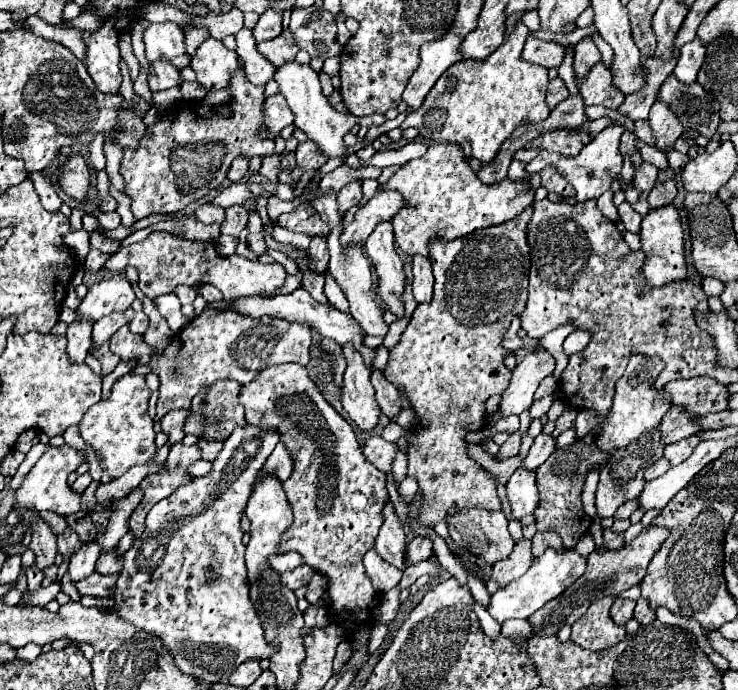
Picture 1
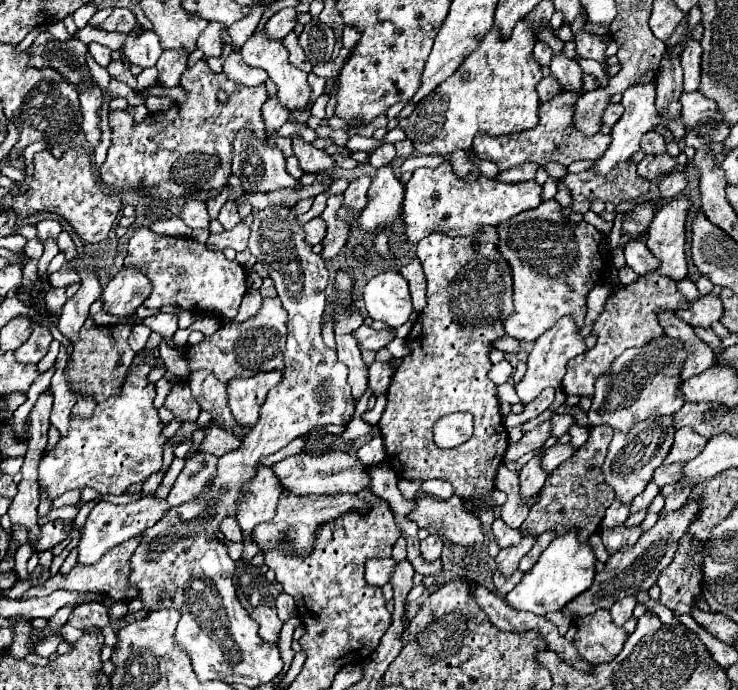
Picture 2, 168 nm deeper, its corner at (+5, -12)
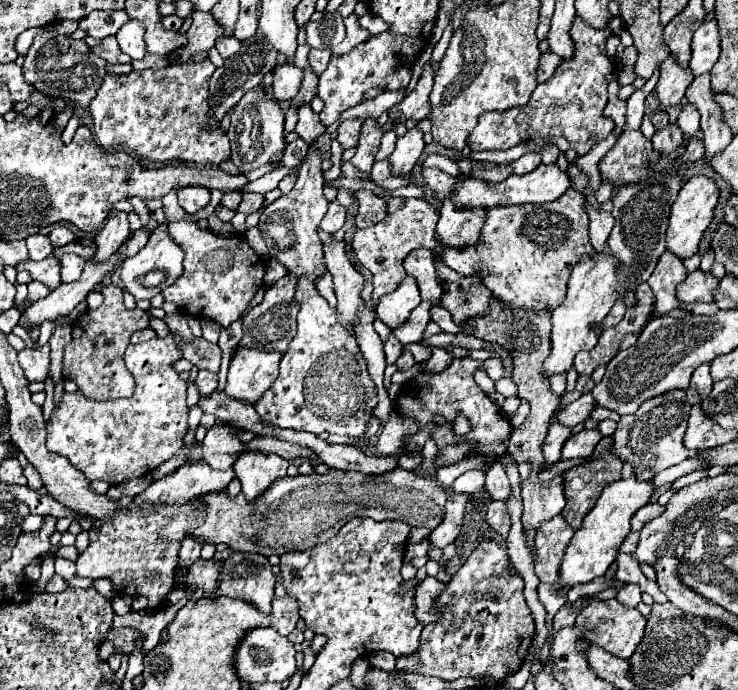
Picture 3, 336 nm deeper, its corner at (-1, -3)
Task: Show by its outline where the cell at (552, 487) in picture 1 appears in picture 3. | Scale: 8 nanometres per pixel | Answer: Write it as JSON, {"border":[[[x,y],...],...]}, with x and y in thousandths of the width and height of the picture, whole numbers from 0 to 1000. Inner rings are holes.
{"border":[[[816,633],[813,639],[813,648],[805,654],[805,665],[791,671],[791,674],[783,674],[783,677],[775,677],[767,683],[767,735],[762,741],[764,752],[770,755],[770,761],[775,767],[783,767],[789,761],[789,752],[791,746],[808,732],[816,709],[832,697],[840,694],[840,680],[843,680],[846,668],[837,665],[832,657],[827,657],[827,633]]]}

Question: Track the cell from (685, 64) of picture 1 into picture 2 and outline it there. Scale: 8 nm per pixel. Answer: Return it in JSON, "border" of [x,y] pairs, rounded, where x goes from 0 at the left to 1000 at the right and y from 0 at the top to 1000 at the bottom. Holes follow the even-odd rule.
{"border":[[[932,58],[924,81],[921,81],[921,93],[927,101],[927,133],[940,133],[946,130],[949,122],[949,61],[943,58]]]}

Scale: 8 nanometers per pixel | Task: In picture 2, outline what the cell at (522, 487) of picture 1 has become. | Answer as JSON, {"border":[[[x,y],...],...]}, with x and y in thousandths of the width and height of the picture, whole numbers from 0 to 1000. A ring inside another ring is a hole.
{"border":[[[734,658],[721,664],[702,687],[705,690],[705,722],[707,722],[707,730],[715,730],[715,725],[732,713],[732,707],[737,704],[737,696],[743,690],[743,684],[732,678],[732,664],[734,664]]]}

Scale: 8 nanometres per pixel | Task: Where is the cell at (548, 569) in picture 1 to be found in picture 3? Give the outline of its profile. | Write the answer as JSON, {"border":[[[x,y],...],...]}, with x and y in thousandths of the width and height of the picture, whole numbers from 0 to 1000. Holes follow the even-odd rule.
{"border":[[[856,688],[851,694],[840,694],[835,700],[827,700],[816,712],[810,729],[791,749],[789,764],[778,772],[778,781],[767,796],[764,813],[759,819],[759,839],[762,839],[762,848],[764,848],[762,859],[770,859],[770,854],[780,845],[797,845],[805,836],[816,836],[821,830],[821,825],[835,810],[835,801],[837,801],[840,790],[846,787],[846,781],[854,772],[856,746],[881,726],[886,712],[889,712],[886,700],[864,697],[862,688]]]}

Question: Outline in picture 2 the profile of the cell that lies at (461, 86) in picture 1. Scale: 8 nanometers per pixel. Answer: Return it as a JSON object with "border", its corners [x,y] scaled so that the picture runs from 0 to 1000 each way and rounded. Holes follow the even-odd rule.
{"border":[[[710,29],[696,38],[688,58],[678,55],[672,41],[667,41],[648,72],[642,72],[591,133],[583,133],[550,174],[542,174],[539,183],[550,191],[564,220],[607,229],[621,214],[640,214],[645,194],[678,197],[724,186],[732,154],[726,122],[734,116],[732,96],[718,78],[724,64],[726,55]]]}

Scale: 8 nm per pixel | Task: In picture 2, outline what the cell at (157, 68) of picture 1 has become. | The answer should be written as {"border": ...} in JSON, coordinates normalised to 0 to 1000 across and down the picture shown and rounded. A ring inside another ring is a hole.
{"border":[[[225,72],[217,87],[211,90],[214,99],[214,122],[222,128],[236,128],[244,119],[244,110],[252,99],[252,87],[255,81],[249,75],[236,75],[236,72]]]}

